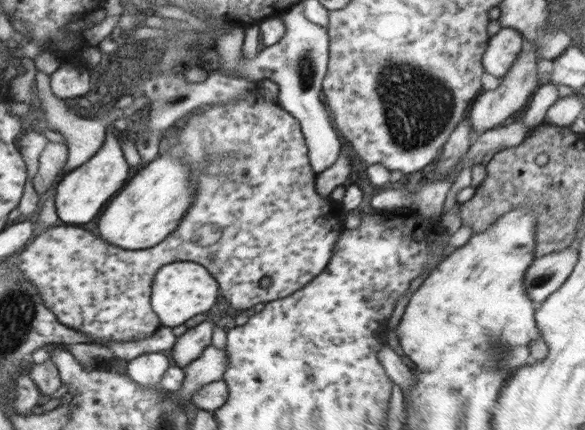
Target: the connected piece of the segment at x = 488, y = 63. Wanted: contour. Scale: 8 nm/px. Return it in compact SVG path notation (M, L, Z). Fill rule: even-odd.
M501 27L500 31L489 38L482 56L483 68L494 77L503 77L514 65L523 49L526 39L511 27Z

